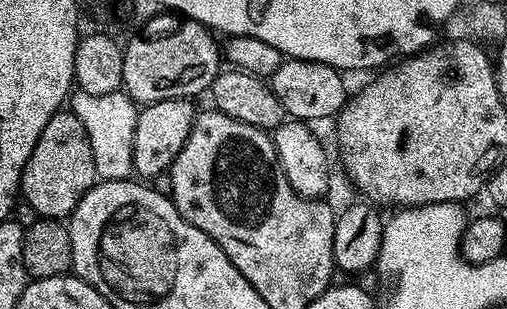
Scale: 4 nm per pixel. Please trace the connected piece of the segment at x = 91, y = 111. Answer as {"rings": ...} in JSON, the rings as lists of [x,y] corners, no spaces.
{"rings":[[[75,91],[69,99],[70,110],[86,127],[94,166],[100,180],[127,180],[133,175],[133,136],[137,124],[137,105],[125,91],[92,95]]]}

